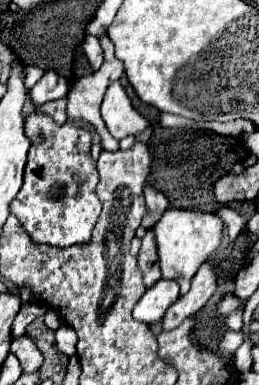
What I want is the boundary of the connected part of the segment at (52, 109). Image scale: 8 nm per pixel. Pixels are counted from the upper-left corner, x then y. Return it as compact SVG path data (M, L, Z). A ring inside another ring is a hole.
M67 96L61 98L61 100L53 100L53 102L47 102L47 104L39 106L37 112L49 114L57 124L65 124L65 120L67 120L67 110L65 110L65 106L67 106Z

